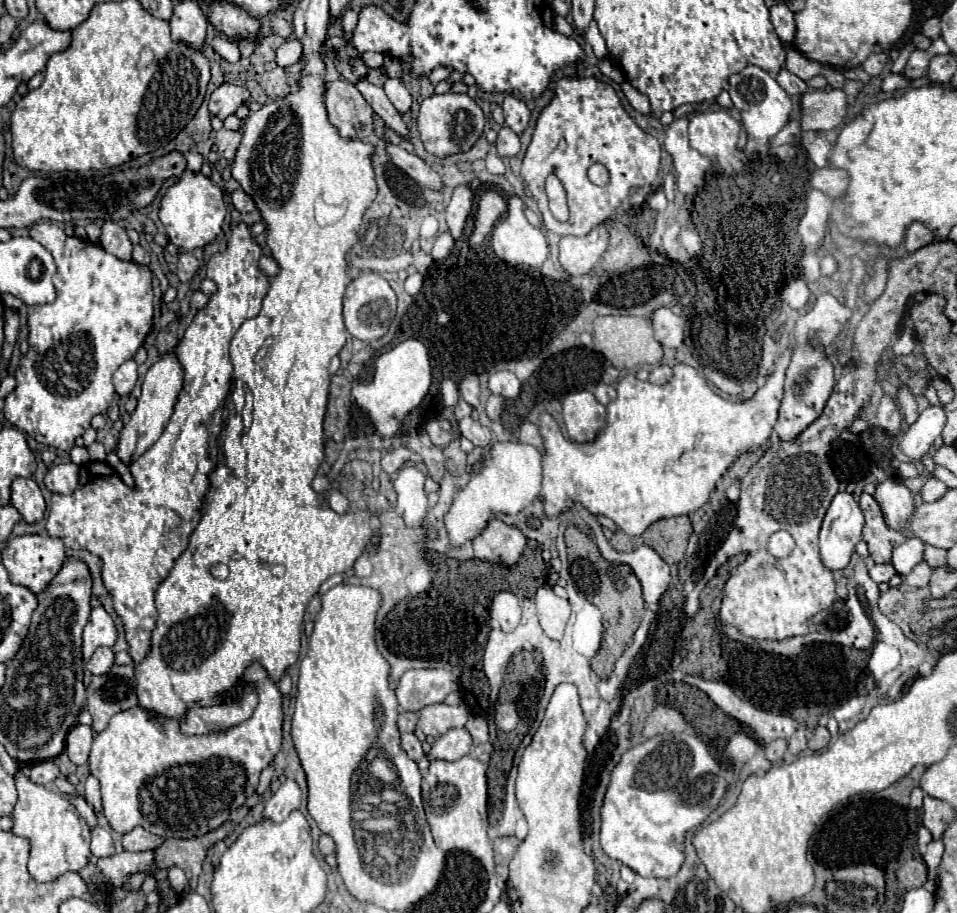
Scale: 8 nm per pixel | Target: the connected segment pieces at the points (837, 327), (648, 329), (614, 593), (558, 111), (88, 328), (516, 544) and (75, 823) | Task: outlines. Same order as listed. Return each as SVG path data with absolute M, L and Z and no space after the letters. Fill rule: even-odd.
M824 293L816 299L814 307L798 319L794 327L794 355L786 371L786 393L782 399L778 423L774 425L780 441L794 441L800 431L804 431L812 421L816 421L816 417L820 417L828 397L834 391L834 365L824 351L828 345L832 345L834 337L842 331L842 325L850 319L850 315L852 311L846 305L840 305L832 295Z
M598 317L594 321L594 349L616 369L628 371L642 365L658 365L662 359L662 345L654 339L652 321L644 317Z
M570 525L566 529L566 545L568 545L570 573L576 581L576 585L602 613L604 637L602 637L602 645L600 645L598 655L592 659L592 669L598 675L598 679L606 679L612 673L616 659L632 643L632 635L634 635L634 631L638 629L638 625L642 621L644 599L642 599L640 581L628 565L606 561L600 555L596 541L588 533L580 531L576 525Z
M564 77L556 83L556 95L550 101L550 105L544 109L544 113L538 119L538 125L534 129L532 135L532 143L524 155L524 163L522 163L522 179L526 181L532 197L538 203L538 209L542 213L544 225L548 231L556 233L556 235L586 235L590 233L596 225L600 225L602 221L606 221L620 205L622 201L630 195L628 189L638 189L638 187L646 187L652 185L658 177L658 169L660 169L660 143L656 141L656 137L652 137L650 133L642 131L632 117L626 113L626 109L622 107L616 91L612 89L612 85L602 83L598 79L570 79ZM592 163L602 163L606 165L608 173L610 173L610 181L604 187L596 187L590 179L588 179L588 167ZM554 173L558 175L558 179L564 183L566 193L568 193L568 207L570 207L570 217L568 221L560 223L552 217L548 205L548 197L544 191L544 181L546 177Z
M42 221L42 223L34 223L30 227L30 237L34 241L40 241L40 245L44 245L52 257L56 259L56 265L58 265L58 273L54 277L54 287L56 287L56 301L54 303L48 303L48 305L34 305L30 309L30 315L28 315L28 329L30 329L30 337L28 337L28 343L30 343L30 351L22 357L20 361L20 367L16 369L16 389L4 399L4 417L14 425L18 427L20 431L32 435L38 443L46 445L46 447L54 447L54 449L60 449L60 451L70 451L74 447L74 441L76 437L82 437L84 431L90 427L90 419L94 415L104 415L112 397L114 397L114 385L112 385L112 375L114 371L128 359L134 359L138 347L144 343L146 335L150 333L152 329L152 321L154 321L154 293L152 293L152 271L144 265L138 265L134 261L120 261L116 257L112 257L110 253L106 253L102 247L86 241L86 239L78 239L78 237L68 237L58 225L50 223L50 221Z
M492 517L484 527L484 531L472 539L474 557L514 565L520 559L526 541L528 541L526 535L518 527L506 525L498 517Z
M22 767L16 777L18 803L12 811L12 833L30 841L30 859L28 873L34 881L54 881L56 877L68 871L80 871L88 863L90 855L90 827L78 815L74 805L56 791L50 791L42 785L32 783Z

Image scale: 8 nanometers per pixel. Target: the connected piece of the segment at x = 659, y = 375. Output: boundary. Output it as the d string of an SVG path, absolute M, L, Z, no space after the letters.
M658 365L658 367L652 369L652 381L654 381L656 385L664 385L664 383L668 383L670 377L672 377L672 369L670 369L670 367Z

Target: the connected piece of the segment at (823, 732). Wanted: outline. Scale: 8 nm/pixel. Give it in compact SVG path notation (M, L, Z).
M820 725L820 727L816 727L812 739L808 741L808 749L810 751L822 751L822 749L828 747L828 743L830 743L830 733L828 733L826 727Z

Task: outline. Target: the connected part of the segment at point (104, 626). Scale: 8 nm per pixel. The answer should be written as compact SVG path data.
M104 607L92 609L90 621L84 627L84 649L82 649L84 661L88 661L98 647L114 647L116 639L118 629L114 619L104 611Z

